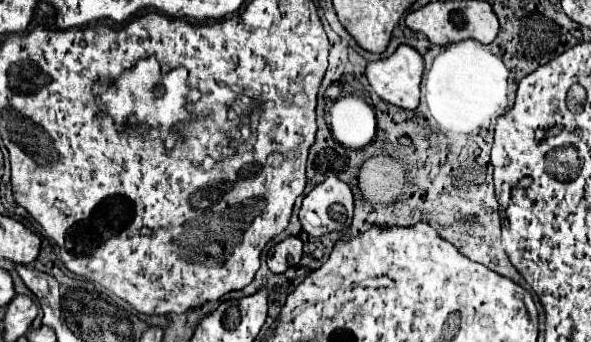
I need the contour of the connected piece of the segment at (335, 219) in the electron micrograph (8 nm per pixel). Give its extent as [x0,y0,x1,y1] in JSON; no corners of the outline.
[298,176,354,238]

